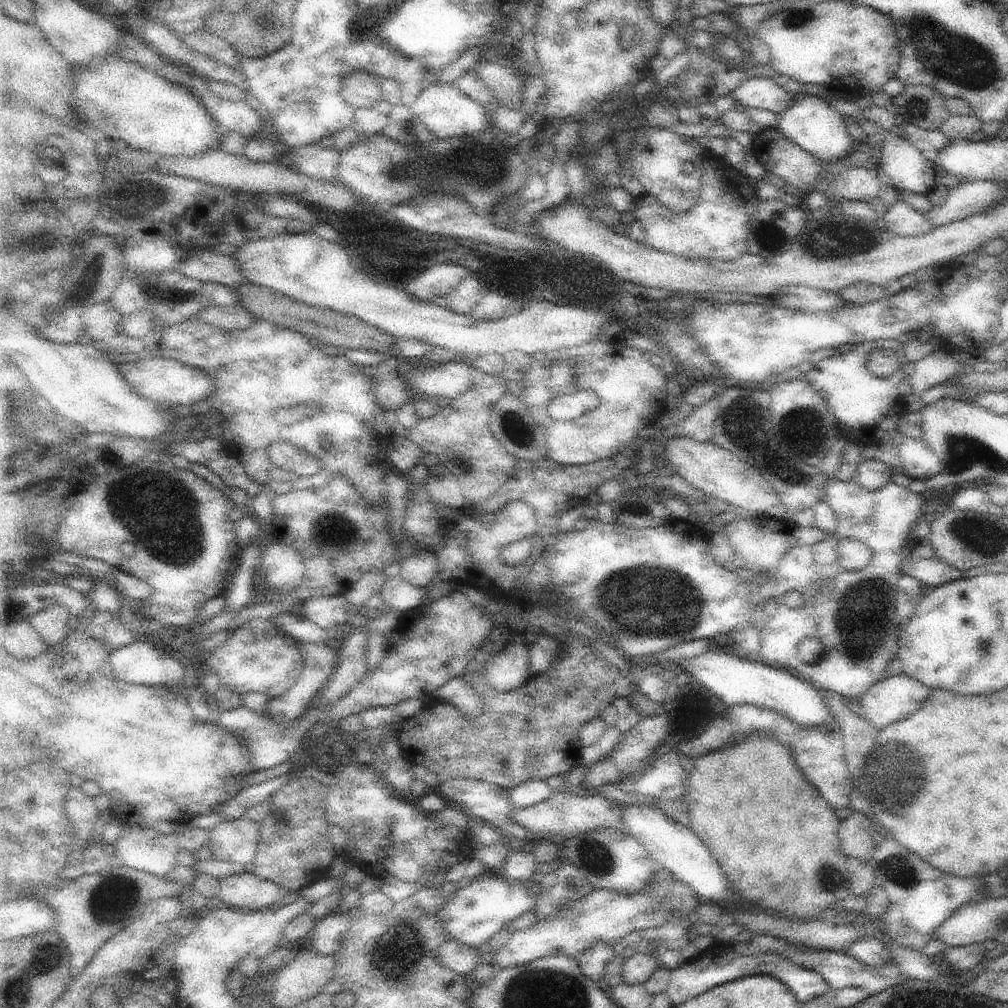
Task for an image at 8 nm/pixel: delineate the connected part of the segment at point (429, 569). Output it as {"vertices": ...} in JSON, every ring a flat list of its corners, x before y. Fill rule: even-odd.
{"vertices":[[418,549,401,562,401,576,414,586,423,587,434,580,438,565,429,550]]}

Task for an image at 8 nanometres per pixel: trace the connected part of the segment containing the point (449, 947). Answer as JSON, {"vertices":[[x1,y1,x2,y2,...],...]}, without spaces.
{"vertices":[[448,939,437,948,437,957,443,967,466,975,472,980,472,972,479,964,491,962,490,956,478,956,478,951,471,946]]}

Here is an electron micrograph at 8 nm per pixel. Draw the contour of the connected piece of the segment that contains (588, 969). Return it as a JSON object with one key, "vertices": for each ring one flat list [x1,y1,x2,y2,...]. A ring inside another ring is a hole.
{"vertices":[[598,941,582,950,582,952,578,952,574,957,588,978,591,978,597,984,602,984,598,980,603,978,607,964,615,955,614,953,613,944]]}

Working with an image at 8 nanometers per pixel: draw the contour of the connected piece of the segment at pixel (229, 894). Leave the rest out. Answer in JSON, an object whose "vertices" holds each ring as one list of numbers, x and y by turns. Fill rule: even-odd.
{"vertices":[[255,872,229,875,219,879,219,900,222,905,237,909,259,911,278,902,287,890]]}

